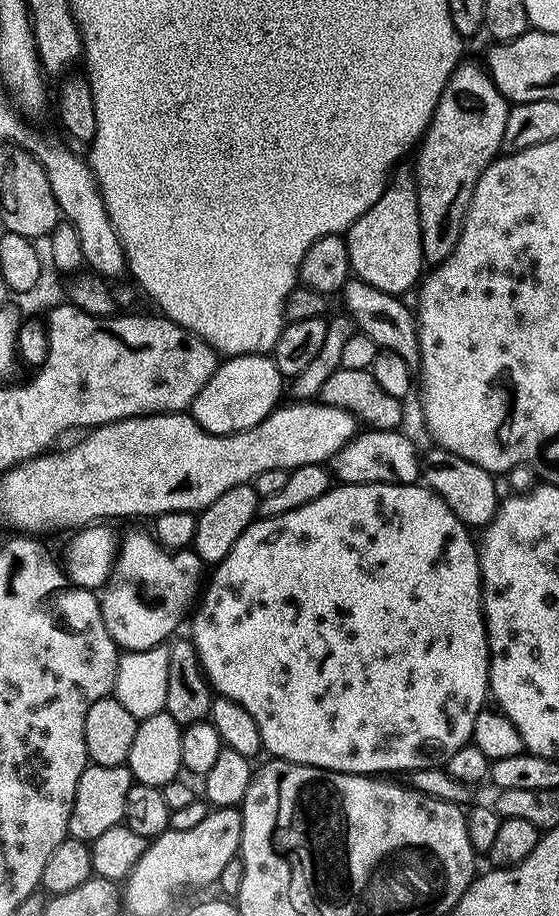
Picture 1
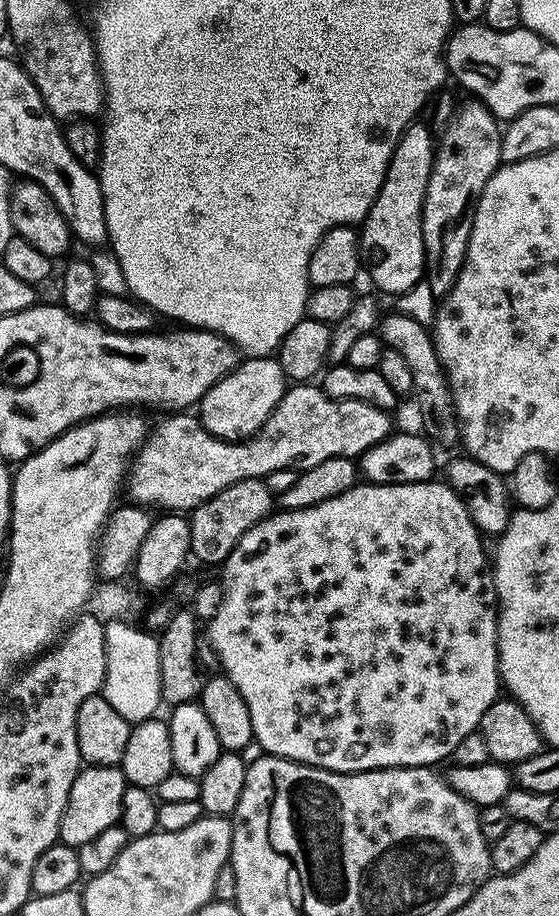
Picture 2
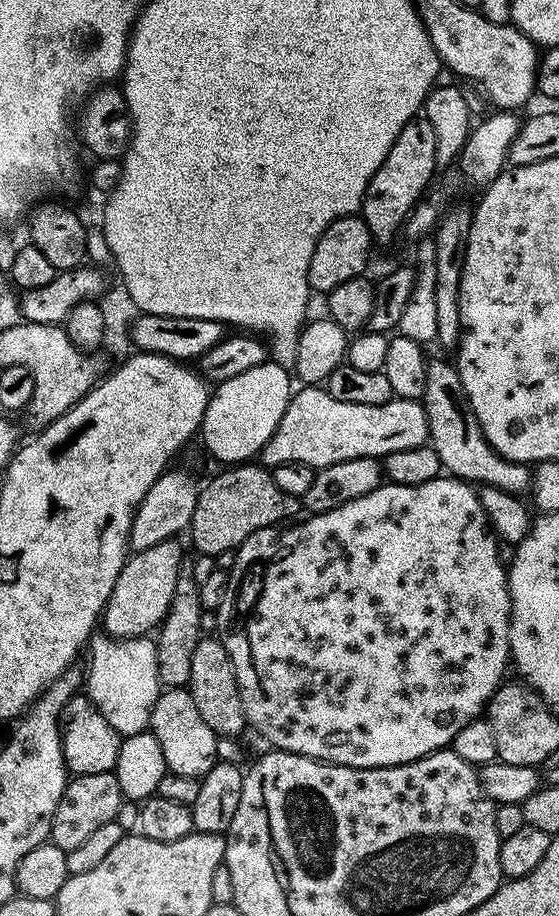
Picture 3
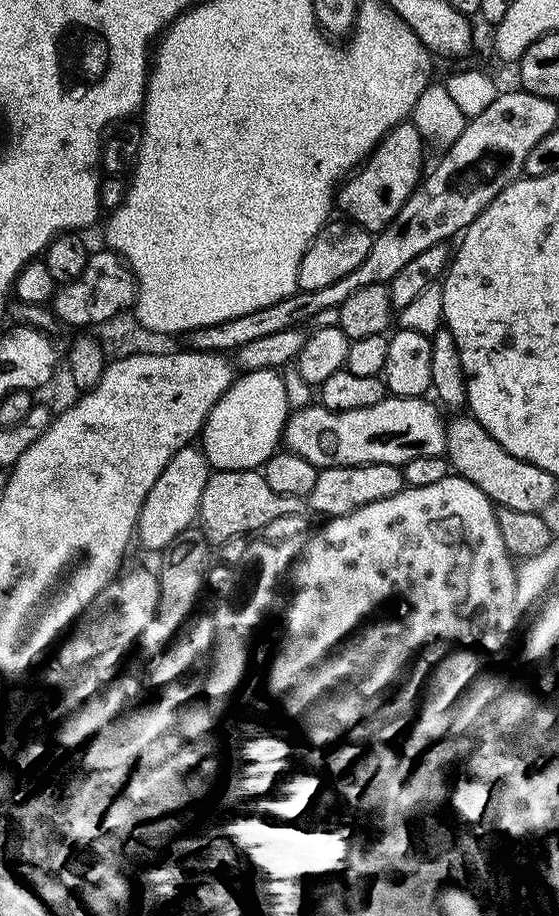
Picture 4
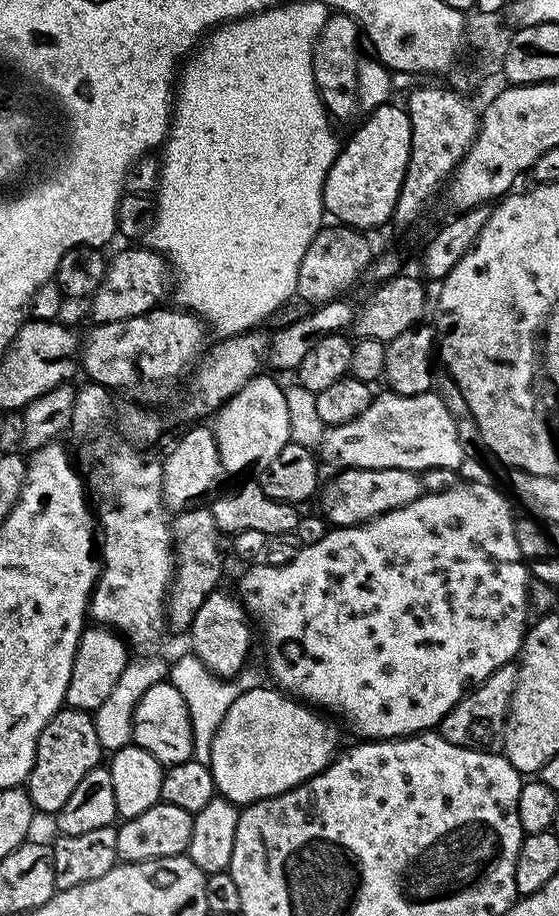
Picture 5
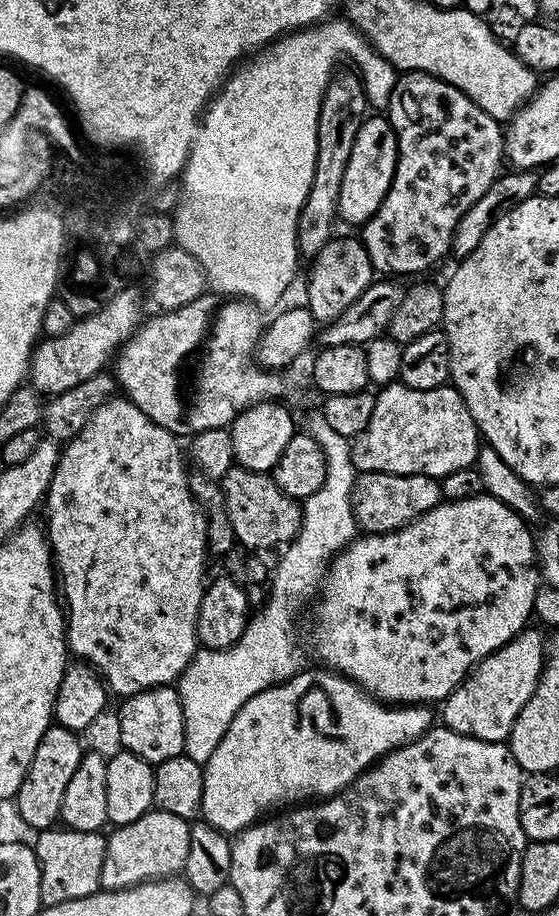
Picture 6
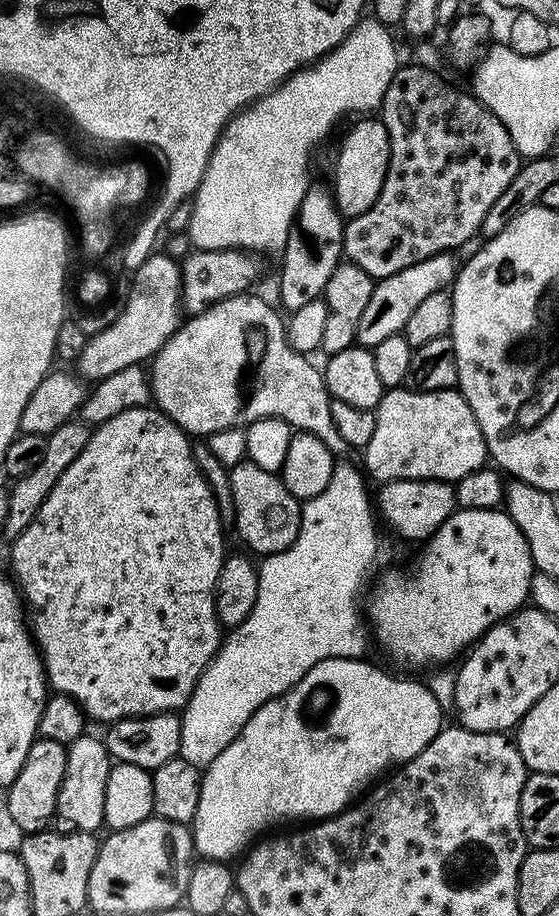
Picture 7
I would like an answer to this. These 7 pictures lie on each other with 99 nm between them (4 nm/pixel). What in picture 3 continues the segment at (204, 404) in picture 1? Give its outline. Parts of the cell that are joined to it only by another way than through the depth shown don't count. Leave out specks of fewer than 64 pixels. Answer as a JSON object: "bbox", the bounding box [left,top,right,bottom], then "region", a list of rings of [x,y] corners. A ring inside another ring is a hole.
{"bbox":[198,362,294,466],"region":[[[265,362],[254,366],[250,370],[246,370],[243,374],[236,375],[235,378],[226,378],[225,380],[219,381],[211,389],[210,395],[208,397],[208,405],[206,406],[206,414],[202,418],[200,423],[200,431],[198,433],[199,439],[204,439],[204,448],[213,456],[216,460],[221,460],[221,465],[224,466],[235,466],[237,464],[243,464],[245,462],[251,461],[253,458],[259,457],[260,452],[266,446],[266,442],[270,442],[270,438],[274,434],[274,430],[278,430],[278,422],[282,422],[282,414],[286,414],[286,406],[288,405],[289,400],[292,398],[294,391],[294,384],[290,379],[290,372],[287,367],[283,364],[278,364],[275,362]]]}

